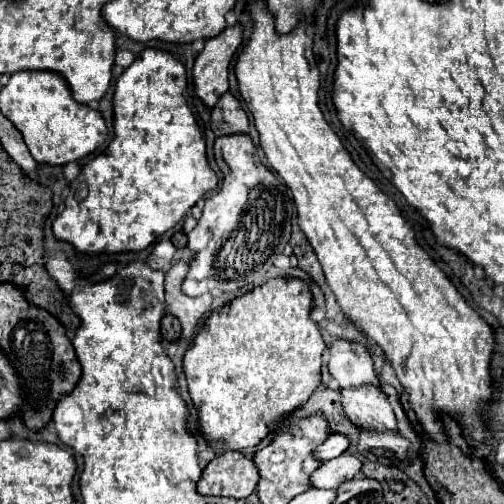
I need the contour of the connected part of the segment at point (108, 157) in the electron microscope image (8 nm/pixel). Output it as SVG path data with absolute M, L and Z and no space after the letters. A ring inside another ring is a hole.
M146 49L118 77L114 87L114 139L108 149L92 159L78 179L70 183L64 211L52 231L58 241L70 243L82 255L142 251L162 233L172 229L206 193L216 189L218 177L206 159L204 135L188 105L188 81L184 65L166 51Z

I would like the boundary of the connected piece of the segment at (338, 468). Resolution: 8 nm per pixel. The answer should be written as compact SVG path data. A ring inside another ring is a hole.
M340 455L332 461L322 463L310 477L310 485L314 489L336 489L340 483L354 479L360 473L360 459L354 455Z

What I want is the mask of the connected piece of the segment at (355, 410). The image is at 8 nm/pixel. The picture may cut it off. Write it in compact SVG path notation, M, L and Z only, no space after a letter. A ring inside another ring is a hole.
M348 387L338 389L340 391L340 405L344 409L344 415L360 427L366 429L390 429L396 431L396 417L394 411L386 399L386 395L372 387Z

